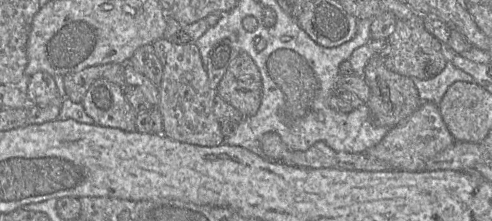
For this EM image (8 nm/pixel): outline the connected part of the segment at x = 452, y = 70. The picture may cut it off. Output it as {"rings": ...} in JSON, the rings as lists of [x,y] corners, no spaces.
{"rings":[[[448,60],[444,70],[436,77],[429,80],[411,78],[416,86],[422,103],[431,102],[439,105],[448,88],[457,81],[476,83],[475,79],[464,71],[456,68]]]}

